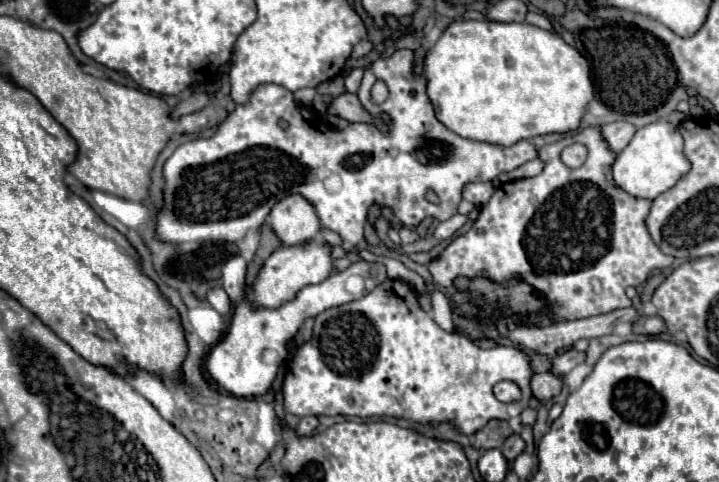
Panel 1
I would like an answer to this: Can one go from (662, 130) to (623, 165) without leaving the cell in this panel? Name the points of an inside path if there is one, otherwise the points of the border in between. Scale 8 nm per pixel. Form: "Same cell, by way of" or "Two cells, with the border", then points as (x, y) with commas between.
Same cell, by way of (642, 149)

